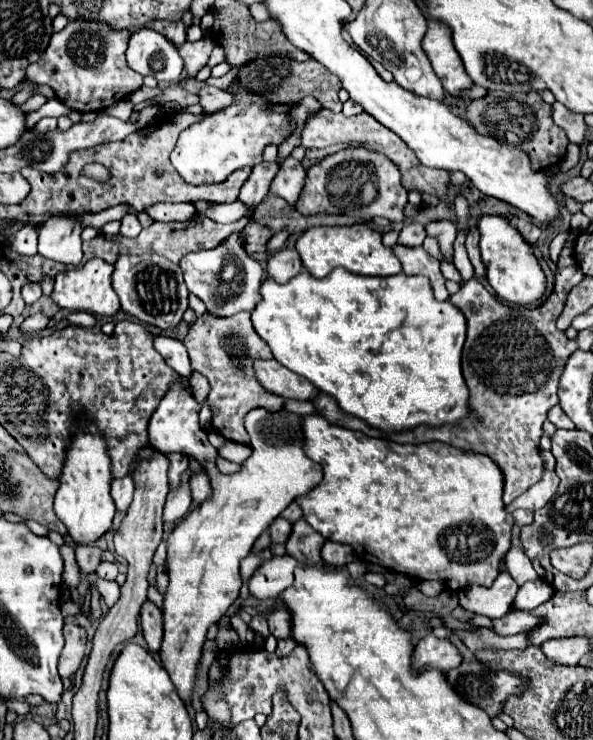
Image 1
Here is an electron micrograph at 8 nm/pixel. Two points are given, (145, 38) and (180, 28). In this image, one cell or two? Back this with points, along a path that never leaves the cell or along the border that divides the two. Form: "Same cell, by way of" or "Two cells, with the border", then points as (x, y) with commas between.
Two cells, with the border (146, 26), (167, 36), (179, 48)

